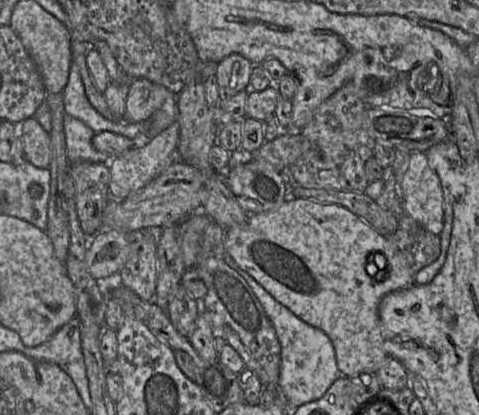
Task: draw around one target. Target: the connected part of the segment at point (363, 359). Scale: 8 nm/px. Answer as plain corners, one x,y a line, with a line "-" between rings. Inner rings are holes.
289,197
275,209
250,214
244,226
226,230
226,253
276,301
330,338
338,369
343,376
353,377
362,372
377,372
389,358
393,358
384,349
378,307
386,295
414,285
415,274
393,241
348,209
336,204
-
376,255
385,258
382,280
375,278
375,274
382,271
378,265
381,258

